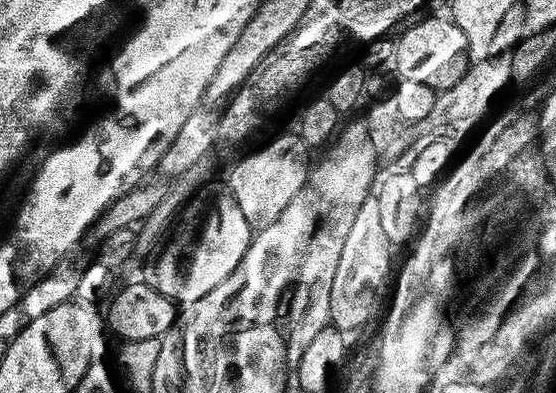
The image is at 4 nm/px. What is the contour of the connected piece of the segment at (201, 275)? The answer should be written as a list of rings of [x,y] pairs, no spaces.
[[[229,191],[204,196],[190,201],[182,209],[180,220],[172,233],[174,238],[161,246],[154,258],[159,257],[155,259],[148,276],[148,284],[153,289],[182,307],[196,299],[204,299],[212,287],[224,283],[224,279],[232,275],[240,259],[244,259],[244,251],[248,251],[252,236],[248,219],[244,219],[236,199]]]

